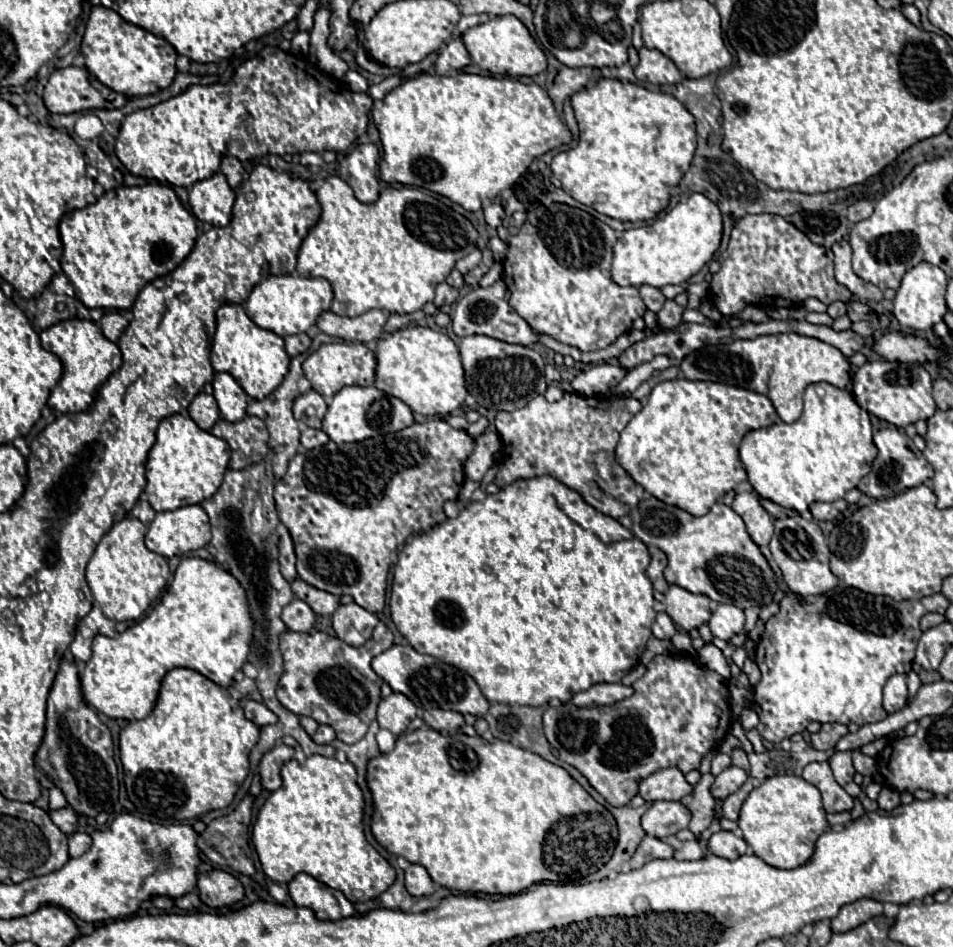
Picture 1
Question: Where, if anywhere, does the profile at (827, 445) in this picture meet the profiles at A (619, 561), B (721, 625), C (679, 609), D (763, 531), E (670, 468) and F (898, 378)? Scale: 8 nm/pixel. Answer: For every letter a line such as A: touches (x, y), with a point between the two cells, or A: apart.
A: apart
B: apart
C: apart
D: touches (754, 491)
E: touches (740, 443)
F: touches (860, 406)

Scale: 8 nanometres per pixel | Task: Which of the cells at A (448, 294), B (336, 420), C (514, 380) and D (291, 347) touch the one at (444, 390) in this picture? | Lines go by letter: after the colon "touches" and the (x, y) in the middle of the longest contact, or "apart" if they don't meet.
A: apart
B: touches (393, 396)
C: touches (463, 370)
D: apart

